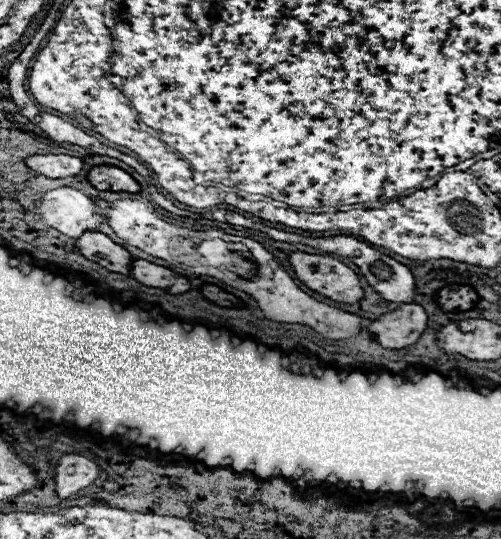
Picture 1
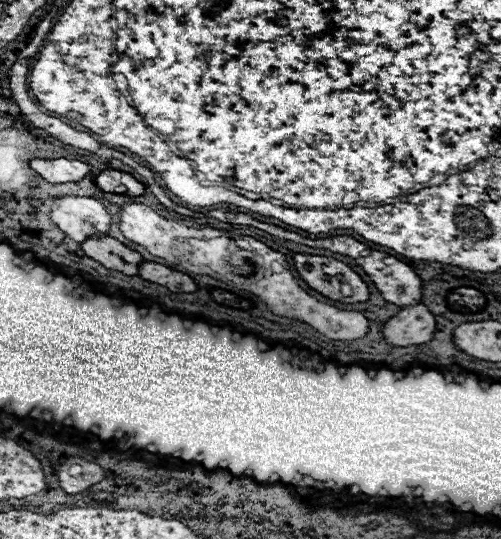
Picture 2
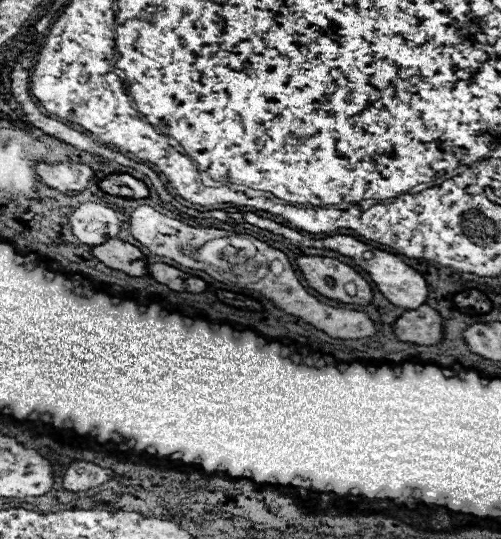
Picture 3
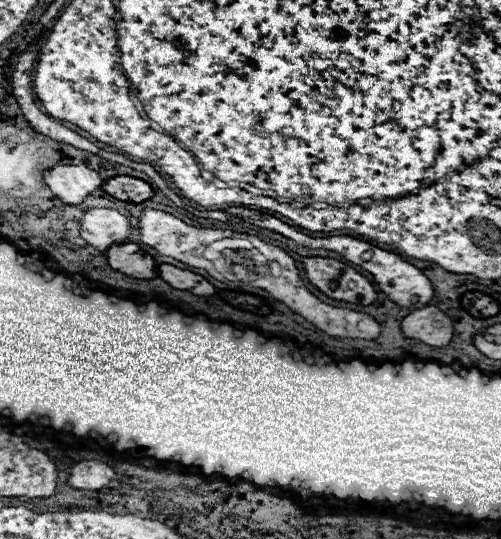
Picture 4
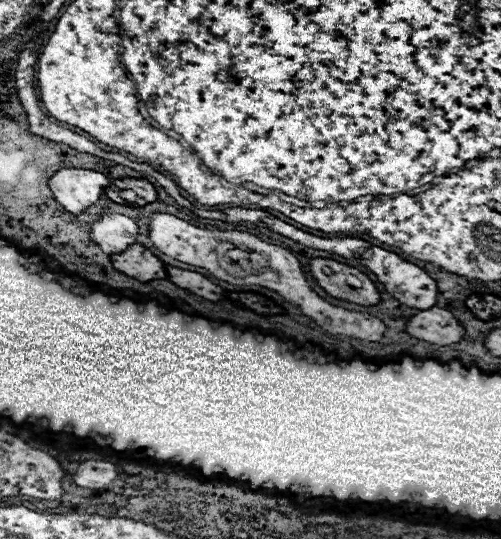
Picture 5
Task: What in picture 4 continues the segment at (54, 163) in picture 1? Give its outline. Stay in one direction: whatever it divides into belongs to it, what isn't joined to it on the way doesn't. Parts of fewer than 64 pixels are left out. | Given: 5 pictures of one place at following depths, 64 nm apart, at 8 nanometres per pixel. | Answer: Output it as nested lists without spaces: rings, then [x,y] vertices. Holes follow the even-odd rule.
[[[56,166],[44,172],[44,182],[64,204],[76,206],[100,188],[104,178],[86,166]]]

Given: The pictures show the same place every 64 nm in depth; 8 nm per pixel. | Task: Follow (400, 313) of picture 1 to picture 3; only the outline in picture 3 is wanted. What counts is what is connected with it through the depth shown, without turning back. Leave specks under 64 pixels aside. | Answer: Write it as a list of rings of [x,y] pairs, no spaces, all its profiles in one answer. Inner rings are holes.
[[[422,304],[416,310],[406,310],[396,320],[394,334],[402,342],[434,346],[444,340],[444,320],[434,308]]]

